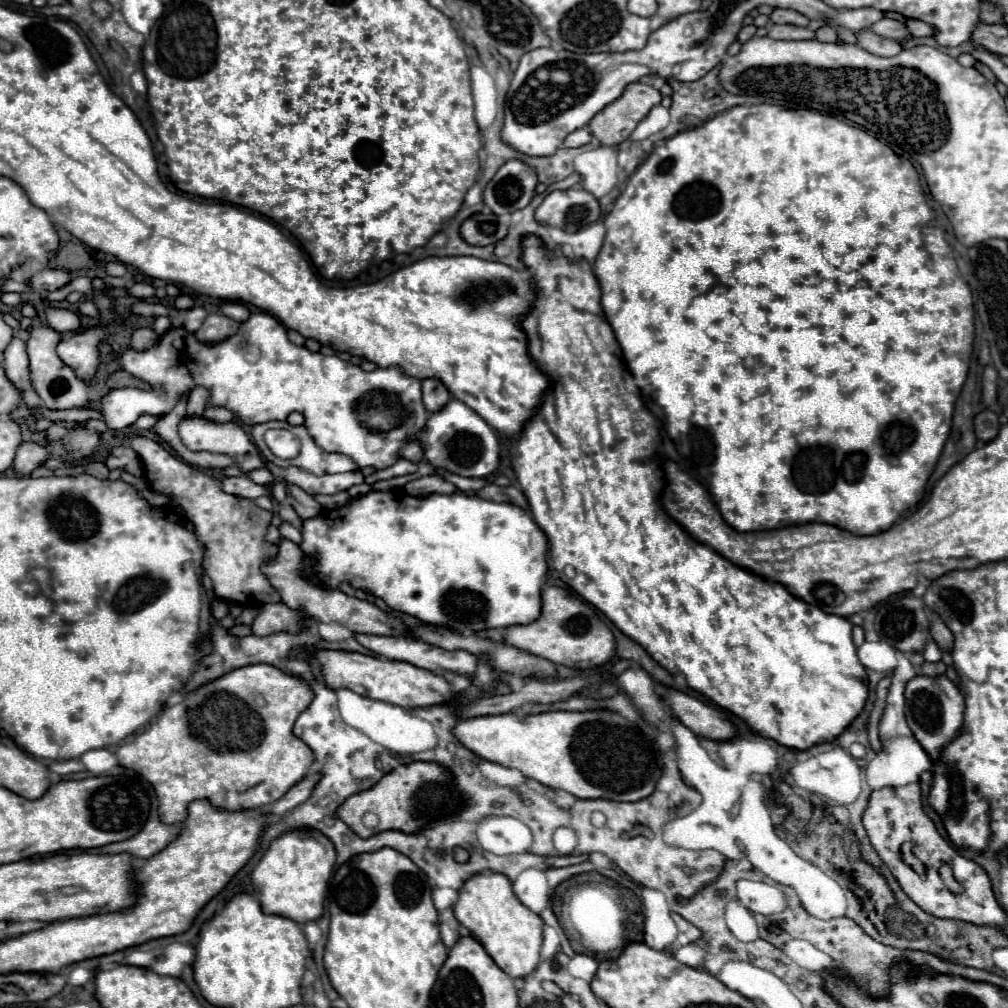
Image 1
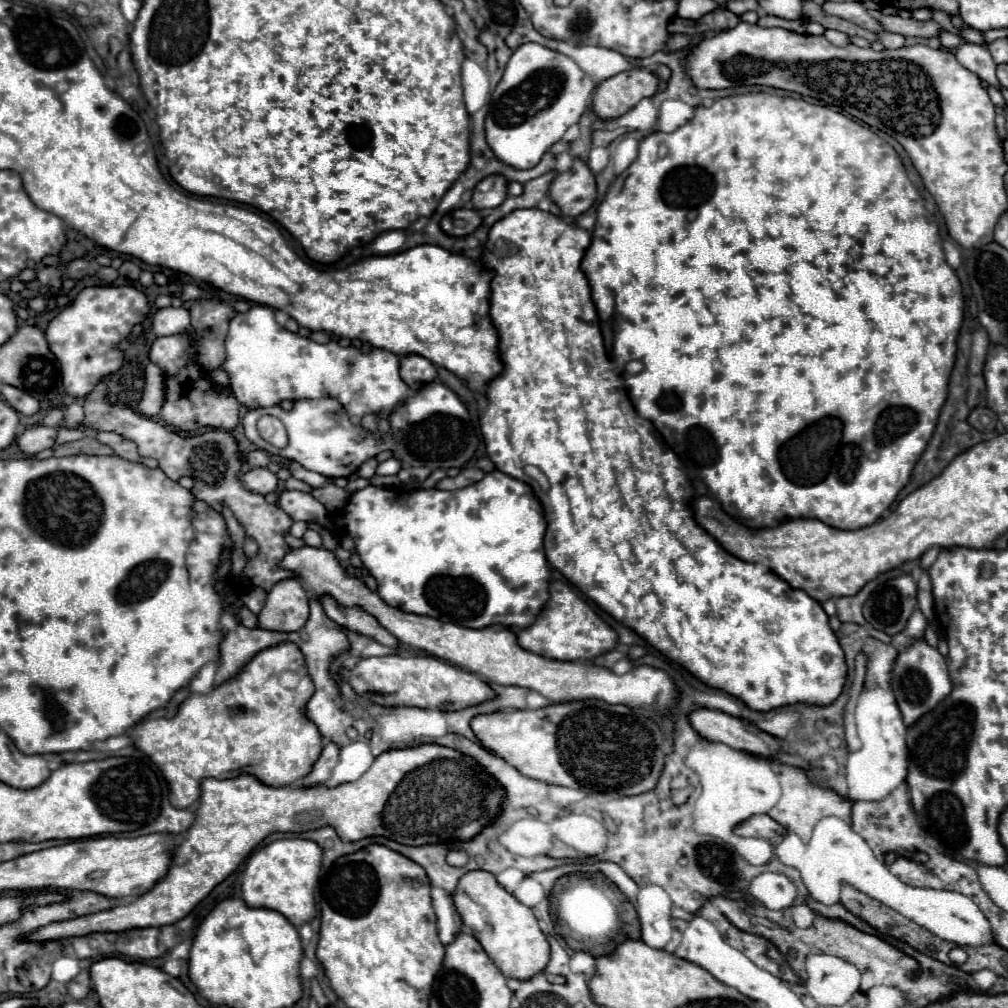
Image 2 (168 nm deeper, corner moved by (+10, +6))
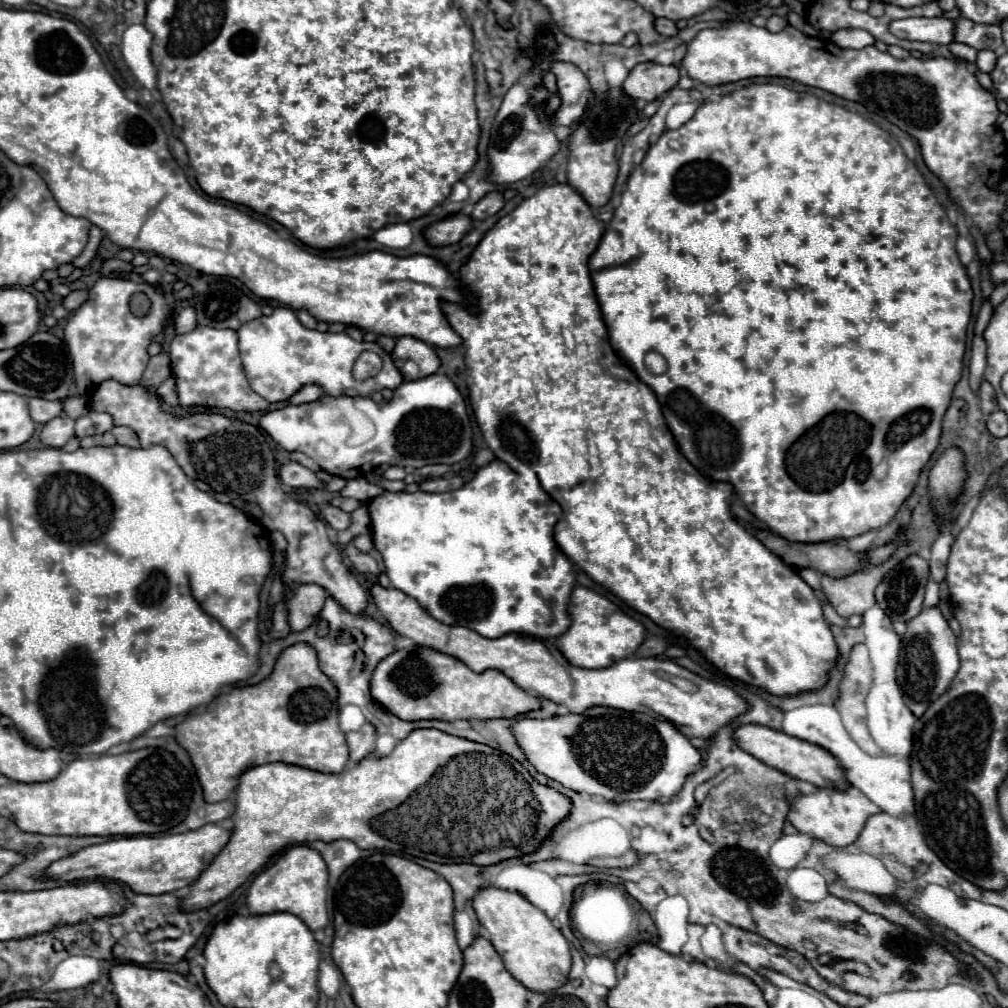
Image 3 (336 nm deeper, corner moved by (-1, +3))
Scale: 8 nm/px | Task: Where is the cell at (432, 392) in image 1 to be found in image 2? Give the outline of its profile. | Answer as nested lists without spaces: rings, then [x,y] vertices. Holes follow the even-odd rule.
[[[408,354],[404,358],[400,358],[400,374],[402,380],[410,386],[410,388],[420,388],[422,384],[430,382],[432,378],[436,378],[436,366],[418,354]]]

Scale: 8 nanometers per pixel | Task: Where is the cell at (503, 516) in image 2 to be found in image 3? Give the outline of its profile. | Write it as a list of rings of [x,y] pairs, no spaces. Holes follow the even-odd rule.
[[[495,459],[487,467],[481,467],[475,477],[457,491],[385,491],[371,499],[367,509],[373,543],[383,557],[391,585],[413,597],[437,621],[469,627],[483,637],[523,633],[527,637],[551,639],[569,627],[567,601],[575,573],[571,561],[553,541],[553,527],[561,515],[561,507],[541,489],[533,471],[521,475]]]

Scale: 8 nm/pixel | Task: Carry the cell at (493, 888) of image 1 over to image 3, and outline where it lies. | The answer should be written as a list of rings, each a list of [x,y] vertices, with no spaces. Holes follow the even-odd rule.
[[[483,887],[477,891],[477,895],[473,897],[473,909],[477,913],[479,923],[489,931],[491,935],[491,943],[495,947],[495,951],[499,953],[499,957],[503,959],[505,969],[527,989],[531,991],[553,991],[561,985],[565,985],[569,969],[571,969],[571,951],[569,951],[569,943],[567,939],[561,935],[561,931],[551,923],[551,919],[537,909],[535,905],[531,905],[525,897],[521,897],[519,893],[513,891],[505,891],[499,887]]]

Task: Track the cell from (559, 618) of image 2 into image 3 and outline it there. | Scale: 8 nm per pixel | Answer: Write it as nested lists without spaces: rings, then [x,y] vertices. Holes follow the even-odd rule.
[[[575,587],[567,611],[571,625],[565,633],[555,637],[553,643],[571,665],[585,669],[603,669],[613,661],[621,661],[621,657],[633,657],[641,641],[645,639],[645,627],[639,621],[623,613],[621,607],[593,589]]]

